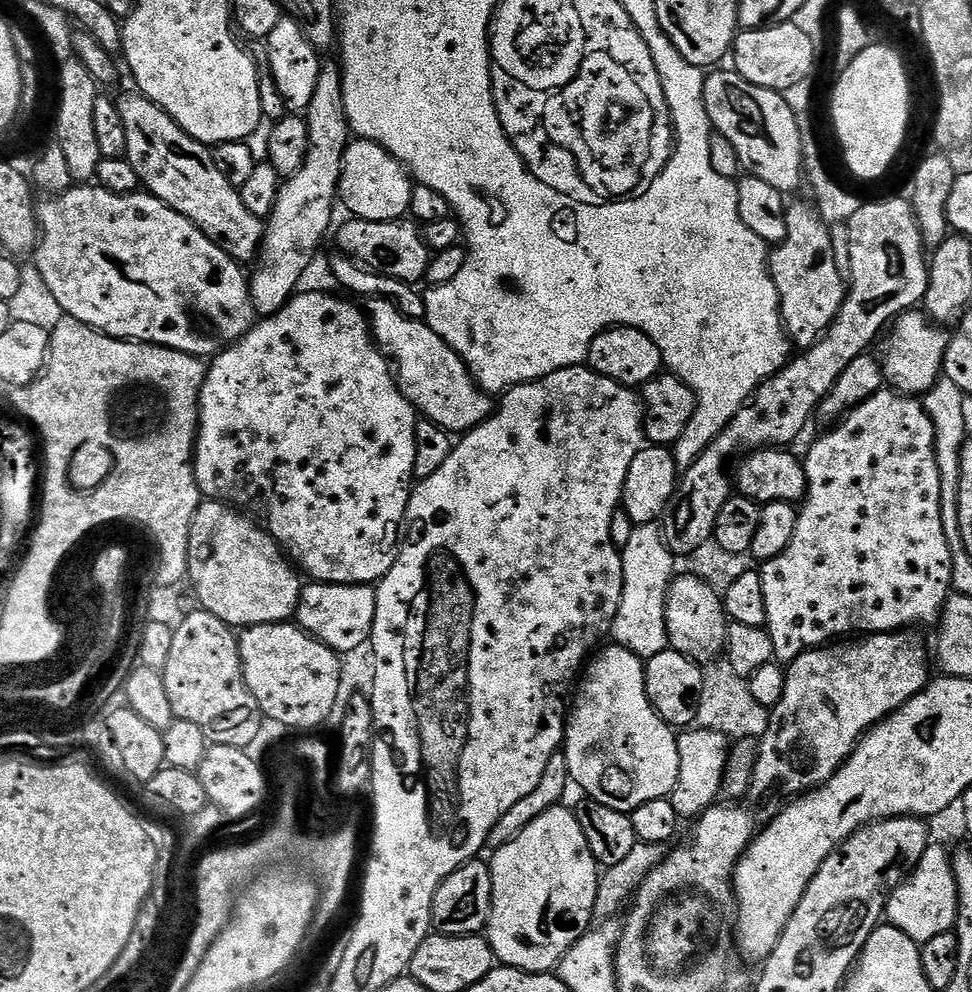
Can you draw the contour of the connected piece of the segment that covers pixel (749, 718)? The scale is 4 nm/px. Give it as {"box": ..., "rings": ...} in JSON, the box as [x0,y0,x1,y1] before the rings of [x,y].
{"box":[696,658,769,741],"rings":[[[726,658],[713,660],[711,664],[703,665],[702,698],[698,706],[696,724],[701,728],[718,730],[733,741],[750,740],[763,736],[768,728],[769,709],[762,706],[750,694],[750,686],[742,674],[734,671],[734,666]]]}

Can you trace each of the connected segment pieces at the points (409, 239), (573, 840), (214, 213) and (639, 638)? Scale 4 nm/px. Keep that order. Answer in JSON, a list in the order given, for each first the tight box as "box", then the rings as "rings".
[{"box":[336,218,434,286],"rings":[[[348,218],[348,221],[340,228],[336,240],[340,243],[339,251],[345,256],[364,265],[371,272],[376,272],[379,276],[389,276],[398,282],[406,282],[413,286],[419,285],[419,280],[423,281],[428,274],[428,267],[434,255],[432,249],[426,246],[423,231],[411,219],[401,218],[399,220],[387,220],[386,222],[370,222],[369,220],[358,220]]]},{"box":[486,806,601,973],"rings":[[[557,806],[546,810],[546,814],[542,814],[538,818],[534,818],[534,822],[530,822],[530,826],[526,826],[526,830],[522,830],[522,834],[518,834],[518,838],[514,838],[510,842],[506,842],[506,846],[495,849],[491,853],[490,867],[492,870],[492,912],[488,915],[488,926],[486,929],[486,939],[488,945],[492,947],[497,961],[501,965],[510,968],[521,968],[523,972],[542,972],[551,973],[557,967],[570,949],[587,934],[593,927],[594,921],[594,898],[598,894],[598,886],[600,885],[601,869],[596,863],[594,854],[590,850],[590,846],[586,842],[586,834],[582,834],[582,826],[578,826],[578,818],[575,811],[571,807]]]},{"box":[117,92,265,264],"rings":[[[138,92],[133,93],[119,97],[117,108],[126,129],[127,154],[125,159],[128,159],[134,172],[138,174],[143,189],[198,226],[208,238],[219,245],[220,249],[237,263],[247,264],[246,262],[251,259],[253,261],[263,245],[265,223],[256,215],[250,214],[243,205],[239,189],[233,187],[229,179],[218,170],[212,151],[207,145],[198,143],[192,136],[183,132],[178,124],[147,96]]]},{"box":[611,523,678,658],"rings":[[[659,523],[635,525],[630,540],[620,549],[620,561],[622,602],[618,602],[618,614],[612,623],[611,639],[641,658],[669,651],[666,602],[668,591],[678,572],[678,560],[668,549],[663,527]]]}]

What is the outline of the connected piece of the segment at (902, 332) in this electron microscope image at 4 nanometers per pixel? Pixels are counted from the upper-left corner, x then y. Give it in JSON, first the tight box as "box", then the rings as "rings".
{"box":[882,310,950,397],"rings":[[[909,310],[896,317],[887,333],[888,349],[882,355],[884,379],[889,389],[919,397],[936,385],[944,371],[944,351],[950,339],[949,333],[940,328],[943,327],[937,326],[920,310]]]}

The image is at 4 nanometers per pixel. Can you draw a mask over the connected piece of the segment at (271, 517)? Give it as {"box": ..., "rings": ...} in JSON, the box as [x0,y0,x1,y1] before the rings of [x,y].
{"box":[194,292,418,586],"rings":[[[303,292],[293,295],[273,316],[253,323],[252,329],[237,344],[225,348],[207,365],[200,391],[200,427],[196,429],[194,449],[196,481],[207,499],[219,500],[255,517],[305,577],[308,575],[321,584],[372,586],[394,566],[402,547],[408,497],[414,487],[414,434],[418,413],[401,392],[388,357],[376,347],[367,315],[361,309],[359,312],[350,301],[339,300],[328,292]]]}

